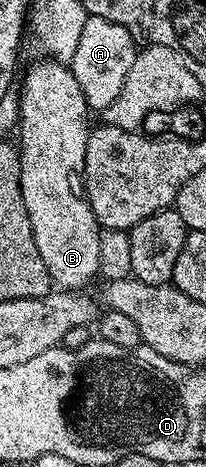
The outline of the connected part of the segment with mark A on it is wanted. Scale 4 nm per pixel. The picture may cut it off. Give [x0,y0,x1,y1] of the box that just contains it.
[70,17,138,111]

